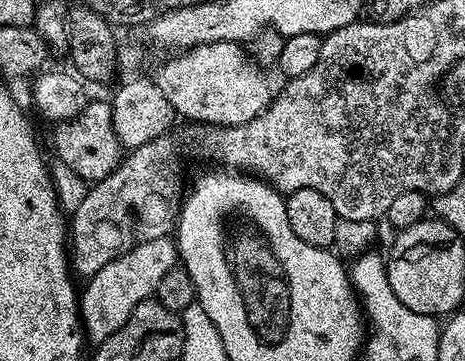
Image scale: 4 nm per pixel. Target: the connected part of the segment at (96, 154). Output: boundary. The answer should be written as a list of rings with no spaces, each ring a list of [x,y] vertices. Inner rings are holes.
[[[90,100],[79,115],[70,121],[63,121],[52,126],[53,149],[64,168],[75,171],[86,183],[96,183],[110,177],[123,160],[123,146],[115,135],[113,126],[113,106],[108,100]]]

